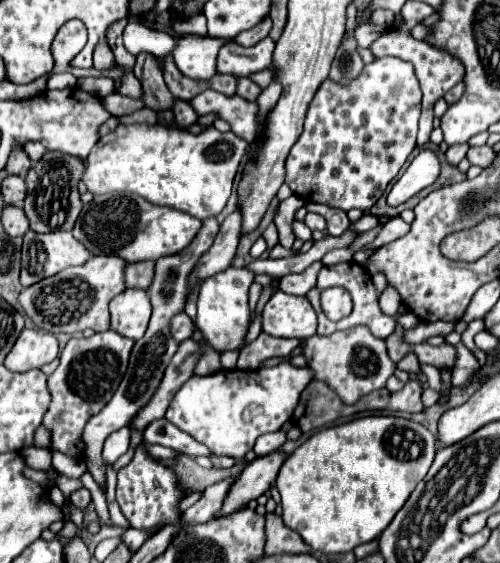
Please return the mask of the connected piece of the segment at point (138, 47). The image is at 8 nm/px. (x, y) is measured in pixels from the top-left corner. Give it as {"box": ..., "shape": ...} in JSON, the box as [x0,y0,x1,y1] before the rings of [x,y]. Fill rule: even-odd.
{"box":[124,16,176,56],"shape":[[[132,16],[124,30],[124,46],[130,54],[150,52],[154,56],[164,56],[174,50],[176,40],[164,32],[152,32],[138,22],[138,16]]]}

